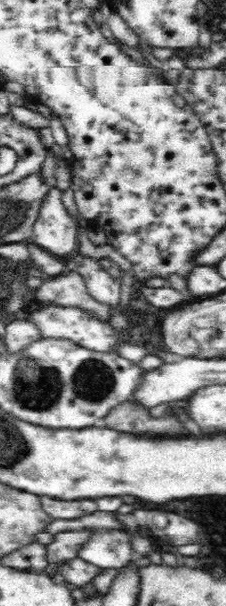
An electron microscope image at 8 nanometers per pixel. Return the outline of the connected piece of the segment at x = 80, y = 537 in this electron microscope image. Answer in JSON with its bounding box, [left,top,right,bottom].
[45,528,105,577]

